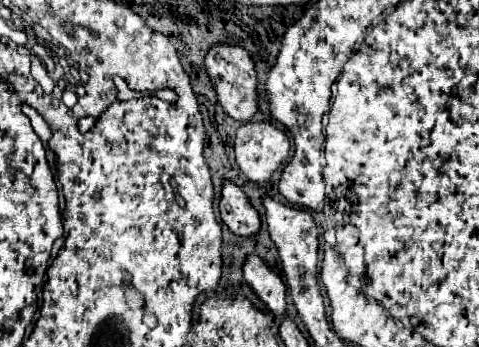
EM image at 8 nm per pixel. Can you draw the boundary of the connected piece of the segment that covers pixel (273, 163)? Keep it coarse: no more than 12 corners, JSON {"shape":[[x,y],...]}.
{"shape":[[271,122],[237,130],[237,164],[266,184],[287,154],[289,138]]}

